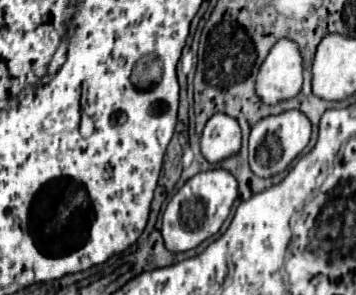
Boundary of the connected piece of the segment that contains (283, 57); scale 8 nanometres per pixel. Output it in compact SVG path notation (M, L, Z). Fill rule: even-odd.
M280 39L268 53L256 79L256 93L268 105L294 97L302 89L302 55L298 43Z

